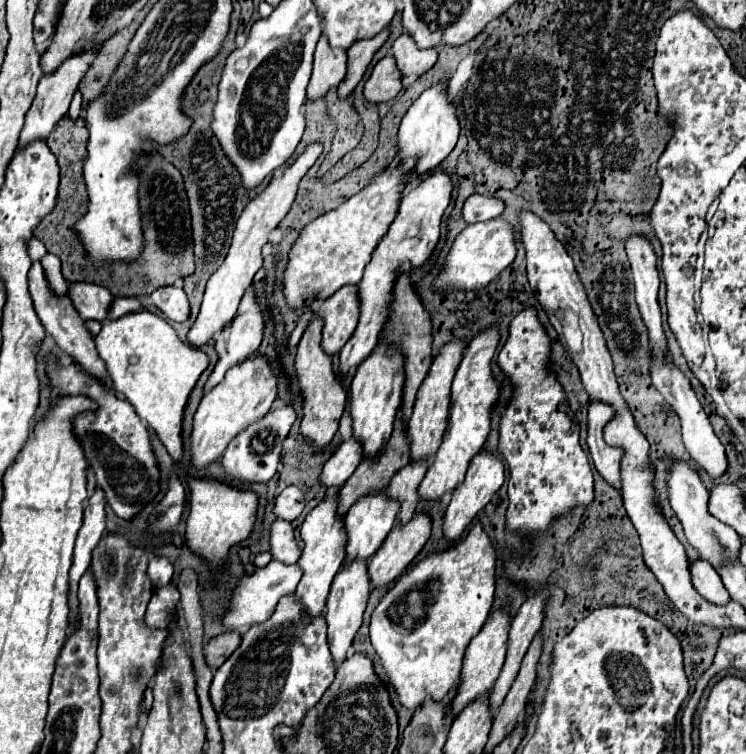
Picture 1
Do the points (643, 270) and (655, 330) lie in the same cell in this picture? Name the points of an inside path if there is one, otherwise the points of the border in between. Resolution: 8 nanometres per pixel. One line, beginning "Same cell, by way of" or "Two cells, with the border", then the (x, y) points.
Same cell, by way of (650, 296)

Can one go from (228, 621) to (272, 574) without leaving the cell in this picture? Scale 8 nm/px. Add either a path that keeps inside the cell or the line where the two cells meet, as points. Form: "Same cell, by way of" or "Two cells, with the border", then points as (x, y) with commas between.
Same cell, by way of (248, 598)

